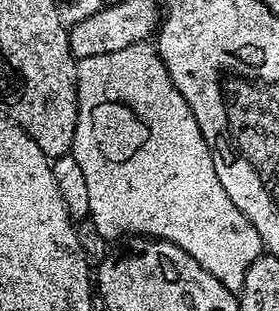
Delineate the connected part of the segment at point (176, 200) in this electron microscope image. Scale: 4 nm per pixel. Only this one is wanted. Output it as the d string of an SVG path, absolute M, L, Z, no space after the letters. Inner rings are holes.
M152 43L132 44L123 50L114 50L112 54L95 54L95 58L83 58L77 61L77 125L75 126L75 138L73 139L73 151L71 153L75 162L83 169L83 179L87 182L87 202L89 203L88 219L93 220L99 233L108 242L117 242L120 236L124 238L152 238L155 240L170 240L175 246L179 246L207 274L215 274L227 290L234 294L240 293L243 286L243 278L247 278L247 270L251 270L251 262L255 262L263 255L263 245L259 238L259 230L251 226L251 222L227 198L227 190L223 190L223 182L219 182L219 174L215 174L215 162L211 158L211 150L203 138L203 130L199 130L199 122L195 122L195 114L191 114L191 106L175 90L175 82L171 82L171 74L167 74L167 66L161 61L161 56Z

